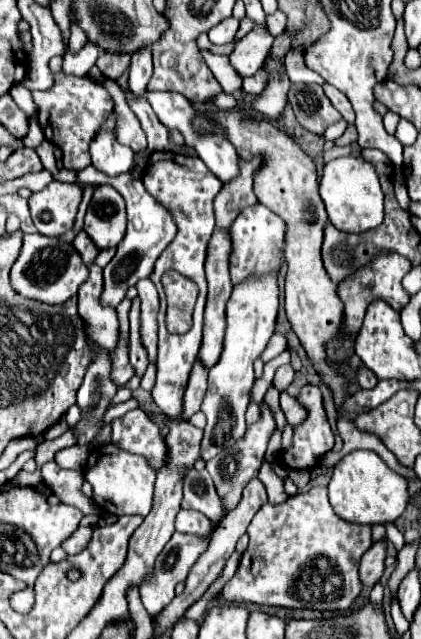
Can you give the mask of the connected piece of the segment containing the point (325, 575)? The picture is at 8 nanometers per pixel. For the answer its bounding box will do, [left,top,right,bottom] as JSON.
[222,487,372,611]

